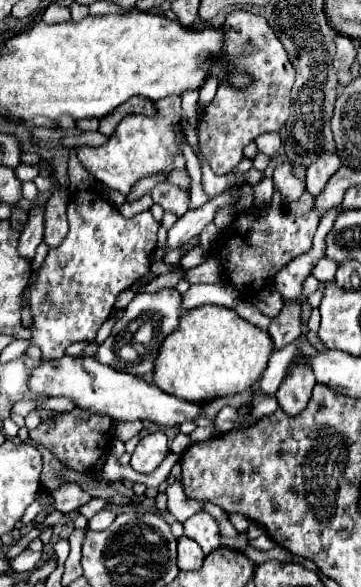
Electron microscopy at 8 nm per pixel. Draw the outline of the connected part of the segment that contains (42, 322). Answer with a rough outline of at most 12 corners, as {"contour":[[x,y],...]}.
{"contour":[[96,191],[34,285],[30,345],[60,359],[94,341],[152,265],[158,221]]}

